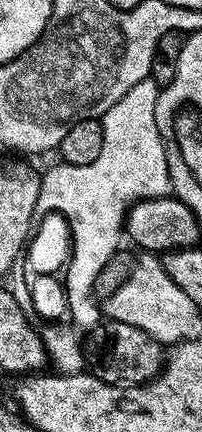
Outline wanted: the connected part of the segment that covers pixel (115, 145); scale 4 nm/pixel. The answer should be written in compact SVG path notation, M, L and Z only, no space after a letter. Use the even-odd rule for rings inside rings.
M148 77L134 84L106 112L100 121L104 132L104 145L100 148L100 154L92 162L86 165L68 165L63 162L48 169L46 174L40 178L40 192L36 200L36 207L32 212L33 227L41 227L50 214L55 211L63 216L66 226L72 234L72 253L68 263L70 270L70 282L68 280L69 293L69 317L75 324L62 322L55 324L45 323L41 329L42 343L50 342L52 348L58 352L64 364L70 368L87 367L88 362L84 358L82 346L86 330L92 329L102 318L101 309L96 308L96 298L93 293L95 278L100 274L100 269L112 258L115 252L121 247L123 241L123 228L125 227L126 216L135 202L142 202L144 199L156 199L169 197L172 192L171 174L168 172L167 152L163 146L163 140L156 126L156 100L159 98L160 87L153 78Z

